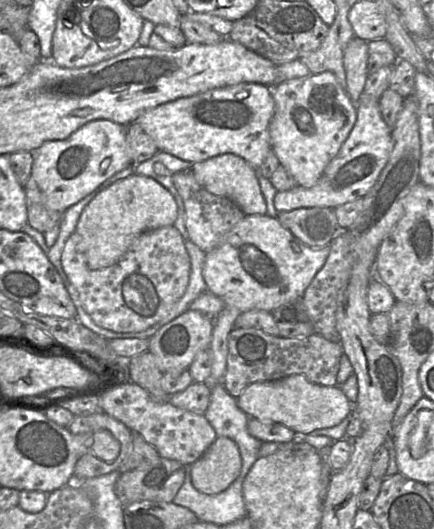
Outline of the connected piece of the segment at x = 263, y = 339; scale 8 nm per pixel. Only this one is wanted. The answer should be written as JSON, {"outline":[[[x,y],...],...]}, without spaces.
{"outline":[[[234,328],[228,338],[227,366],[222,383],[228,393],[238,398],[252,383],[275,381],[301,374],[323,386],[337,386],[337,374],[343,348],[339,341],[330,341],[318,334],[307,337],[282,338],[256,328]]]}

